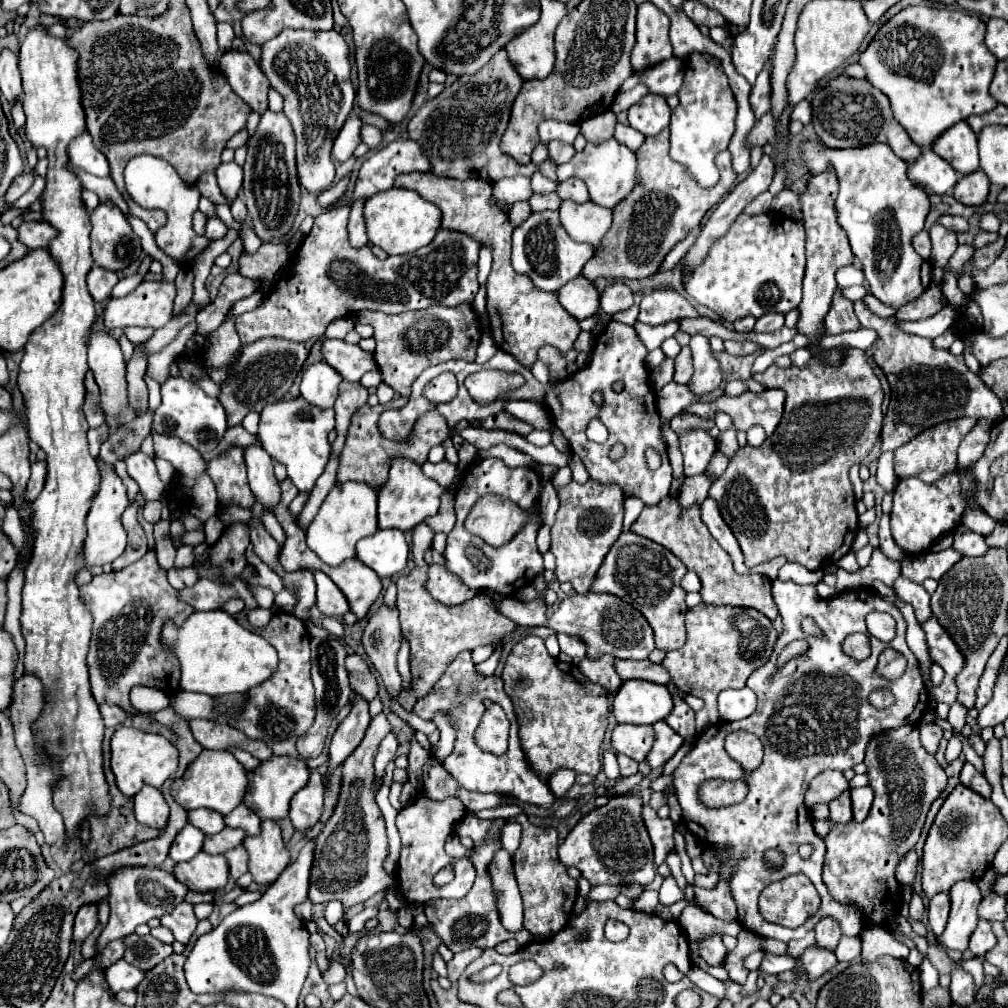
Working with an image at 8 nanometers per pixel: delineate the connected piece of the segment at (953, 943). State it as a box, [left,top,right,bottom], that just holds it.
[937,880,983,952]

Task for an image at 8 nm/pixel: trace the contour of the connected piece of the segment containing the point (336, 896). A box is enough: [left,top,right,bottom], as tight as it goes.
[309,712,393,912]

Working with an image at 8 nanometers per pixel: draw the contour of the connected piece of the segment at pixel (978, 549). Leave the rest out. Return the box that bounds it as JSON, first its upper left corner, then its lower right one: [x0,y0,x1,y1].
[955,526,987,556]

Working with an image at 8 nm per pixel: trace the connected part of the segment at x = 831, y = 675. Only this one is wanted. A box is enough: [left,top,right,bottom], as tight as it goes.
[673,578,929,942]

